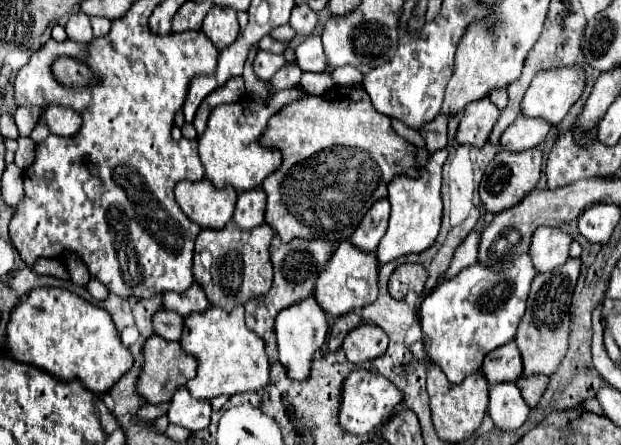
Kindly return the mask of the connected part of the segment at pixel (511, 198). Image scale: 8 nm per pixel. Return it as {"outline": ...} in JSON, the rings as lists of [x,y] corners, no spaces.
{"outline":[[[536,145],[528,151],[508,151],[500,149],[494,159],[488,163],[484,177],[480,181],[480,199],[486,211],[490,213],[500,213],[504,209],[510,209],[512,205],[520,203],[526,193],[530,193],[538,179],[540,179],[540,167],[542,167],[542,147]]]}

